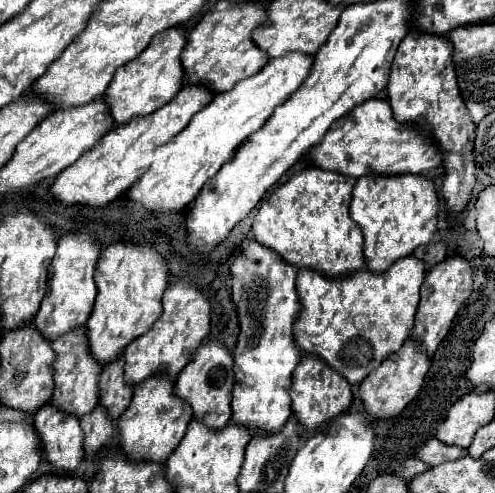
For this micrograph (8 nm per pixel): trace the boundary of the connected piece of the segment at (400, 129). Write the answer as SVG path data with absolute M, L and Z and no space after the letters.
M381 97L367 99L347 117L335 121L323 141L311 149L311 161L321 169L353 177L361 177L367 173L427 173L431 169L443 167L443 155L439 153L435 141L421 133L417 125L399 123L393 117L389 101Z

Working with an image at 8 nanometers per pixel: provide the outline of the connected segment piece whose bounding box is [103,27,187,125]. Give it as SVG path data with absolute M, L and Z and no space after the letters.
M169 27L167 31L155 35L149 47L135 61L123 65L115 73L103 99L111 107L111 115L117 125L127 123L135 115L149 115L157 111L181 91L183 81L185 81L185 69L181 65L181 53L185 49L185 43L187 43L185 29Z

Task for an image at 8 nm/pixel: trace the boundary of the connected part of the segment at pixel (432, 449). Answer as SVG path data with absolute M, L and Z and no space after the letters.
M429 439L423 447L415 451L415 457L427 465L441 465L445 461L455 461L463 455L467 455L467 449L443 445L439 439Z

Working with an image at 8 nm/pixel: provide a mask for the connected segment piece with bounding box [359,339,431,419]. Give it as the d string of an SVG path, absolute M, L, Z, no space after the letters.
M407 339L399 351L391 353L373 373L369 373L361 381L359 397L363 399L367 413L375 419L397 417L421 389L423 379L429 371L429 365L431 365L431 361L429 361L429 355L423 351L423 347L419 347L415 341Z

